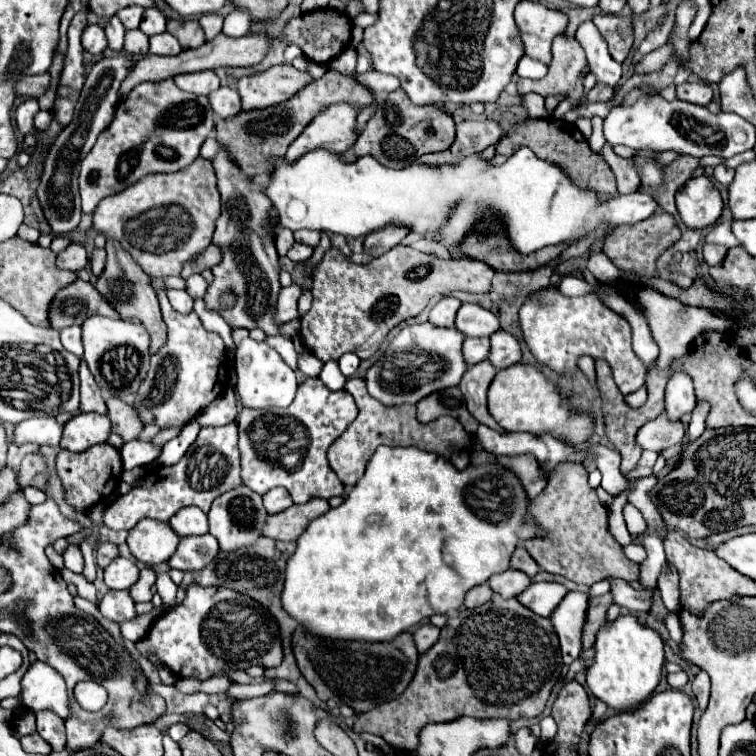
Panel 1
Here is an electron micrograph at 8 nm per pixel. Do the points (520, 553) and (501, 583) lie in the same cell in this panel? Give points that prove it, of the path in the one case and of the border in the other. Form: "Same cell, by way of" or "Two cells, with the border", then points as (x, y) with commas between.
Two cells, with the border (510, 567), (522, 570), (523, 572), (525, 572), (525, 574), (528, 574), (530, 577), (532, 577)

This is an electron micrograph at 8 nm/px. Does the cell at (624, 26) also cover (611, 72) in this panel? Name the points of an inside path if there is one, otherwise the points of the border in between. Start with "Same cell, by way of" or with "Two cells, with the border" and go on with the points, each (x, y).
Two cells, with the border (592, 20), (599, 29), (601, 36), (606, 40), (609, 54), (617, 62), (622, 63)

